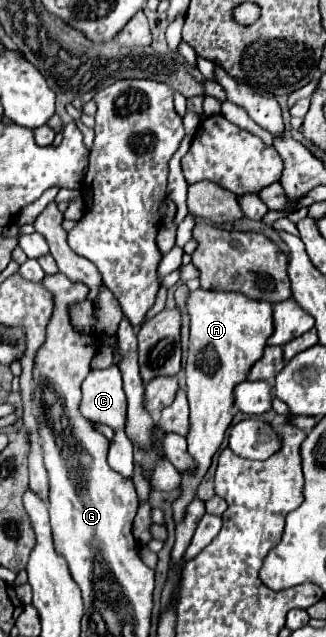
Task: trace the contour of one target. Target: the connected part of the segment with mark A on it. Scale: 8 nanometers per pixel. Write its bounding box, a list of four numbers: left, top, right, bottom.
[172,288,272,524]

